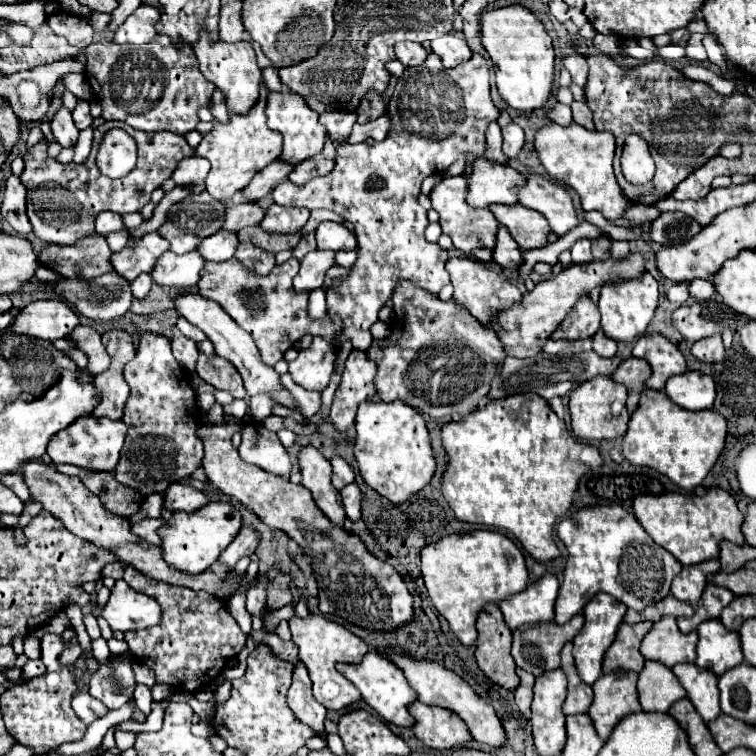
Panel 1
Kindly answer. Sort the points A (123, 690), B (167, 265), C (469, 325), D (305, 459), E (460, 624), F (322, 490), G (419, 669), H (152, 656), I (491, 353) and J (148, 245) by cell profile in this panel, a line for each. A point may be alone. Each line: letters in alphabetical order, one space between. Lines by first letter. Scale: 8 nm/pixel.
A
B
C I
D F
E
G
H
J

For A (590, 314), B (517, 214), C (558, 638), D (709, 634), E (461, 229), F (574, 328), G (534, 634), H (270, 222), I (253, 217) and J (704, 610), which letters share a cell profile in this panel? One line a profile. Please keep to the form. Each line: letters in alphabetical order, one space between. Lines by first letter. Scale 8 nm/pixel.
A F
B
C G
D
E
H
I
J

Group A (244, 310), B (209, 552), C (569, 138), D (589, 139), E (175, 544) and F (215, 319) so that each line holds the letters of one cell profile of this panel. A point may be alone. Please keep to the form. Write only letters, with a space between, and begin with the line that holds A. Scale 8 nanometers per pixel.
A
B E
C D
F

